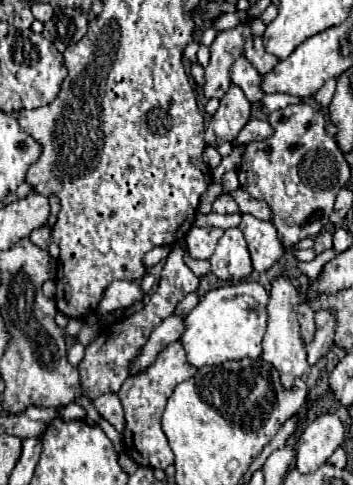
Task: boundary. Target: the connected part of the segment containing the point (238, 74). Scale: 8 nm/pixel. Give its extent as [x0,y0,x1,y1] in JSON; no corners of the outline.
[231,56,265,104]

